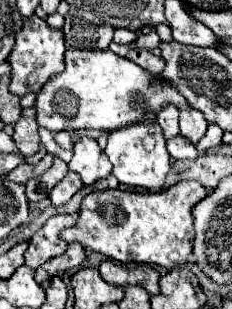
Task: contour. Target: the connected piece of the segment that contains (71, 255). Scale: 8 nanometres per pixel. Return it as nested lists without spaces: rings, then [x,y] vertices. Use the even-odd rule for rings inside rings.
[[[70,243],[66,253],[42,263],[42,267],[36,269],[36,281],[42,285],[42,283],[50,281],[54,275],[60,275],[60,273],[66,273],[70,269],[80,267],[84,263],[84,259],[86,259],[84,247],[80,243]]]

